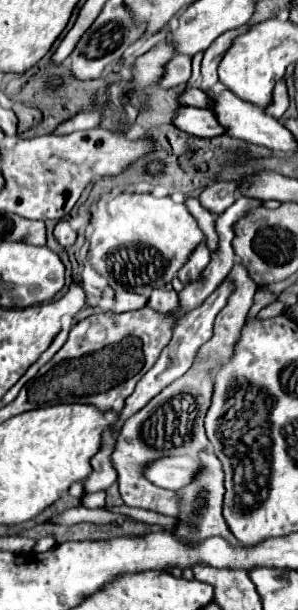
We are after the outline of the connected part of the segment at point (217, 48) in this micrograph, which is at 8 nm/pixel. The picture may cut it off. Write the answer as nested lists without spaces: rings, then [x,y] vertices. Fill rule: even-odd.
[[[241,27],[241,29],[235,29],[235,31],[223,33],[223,35],[221,35],[219,39],[215,39],[213,45],[205,51],[203,61],[201,61],[201,85],[199,85],[203,91],[211,89],[211,87],[219,81],[219,77],[217,77],[217,65],[219,65],[223,53],[229,49],[233,37],[239,35],[241,31],[243,31],[243,27]]]

